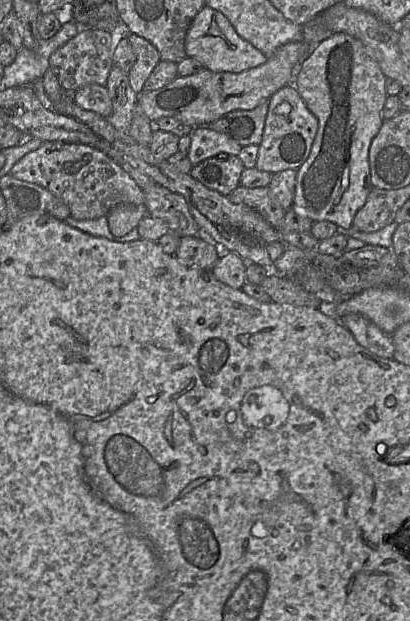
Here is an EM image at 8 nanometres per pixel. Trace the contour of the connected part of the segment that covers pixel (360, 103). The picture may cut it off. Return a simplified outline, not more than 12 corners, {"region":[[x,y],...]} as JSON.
{"region":[[333,34],[294,86],[318,120],[292,209],[339,231],[372,189],[386,77]]}

